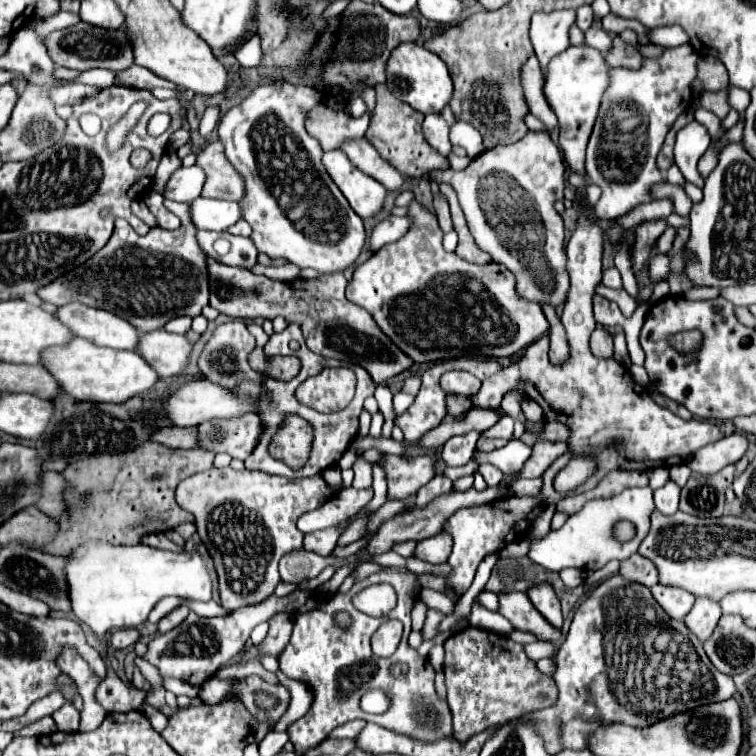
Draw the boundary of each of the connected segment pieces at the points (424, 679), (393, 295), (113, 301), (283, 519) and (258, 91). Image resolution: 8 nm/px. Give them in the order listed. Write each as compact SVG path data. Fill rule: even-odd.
M387 566L377 574L371 574L369 578L357 582L353 590L333 596L311 596L297 612L295 612L295 626L291 640L285 648L285 652L279 656L279 664L285 676L293 680L301 680L311 688L313 692L313 704L311 710L299 718L293 726L289 726L289 738L295 746L295 750L311 750L313 746L319 746L337 726L351 722L351 720L365 720L375 722L383 728L389 728L393 732L403 732L419 740L437 740L441 736L451 736L451 712L445 702L441 702L435 694L435 672L433 666L427 664L427 660L419 658L415 650L407 646L407 636L411 632L411 610L417 600L415 592L419 588L417 576L407 568L395 568ZM387 582L397 590L397 608L389 612L387 618L397 618L405 624L403 640L397 652L389 658L379 658L371 650L371 636L373 632L387 620L383 618L367 618L363 612L359 612L351 604L351 596L359 590ZM347 612L351 616L351 628L339 628L335 620L331 620L333 614ZM369 688L383 688L391 698L391 708L385 714L365 714L359 708L359 698Z
M411 202L409 216L413 218L409 232L403 238L399 238L395 244L385 244L367 262L357 266L353 272L353 280L347 284L347 298L363 306L373 316L381 332L389 336L391 342L405 356L409 356L415 364L473 356L477 352L497 358L513 356L525 350L535 340L539 340L549 330L549 322L543 310L537 304L525 302L517 296L513 274L505 266L495 262L477 266L461 260L457 254L445 252L441 244L443 232L437 224L437 218L431 212L427 212L421 204Z
M171 200L165 202L177 212L177 216L181 216L179 230L151 228L145 236L139 236L125 220L117 218L109 244L101 248L97 256L67 272L61 280L49 284L49 288L41 288L37 294L55 306L65 306L77 300L93 308L109 310L129 320L141 332L161 330L167 320L181 314L201 314L209 300L209 282L205 256L195 238L197 228L191 220L191 206Z
M211 468L209 472L195 474L177 486L177 504L195 516L197 532L215 560L223 608L237 610L243 606L261 604L273 594L275 586L281 582L277 570L279 560L287 552L303 548L303 534L295 526L297 518L309 510L319 508L329 498L331 488L325 484L321 474L309 478L285 478L263 472L251 472L245 468L239 472L233 468Z
M261 78L253 92L239 104L233 106L219 124L219 140L225 144L225 154L229 162L245 174L247 194L241 206L245 208L245 220L253 226L251 240L259 252L265 252L271 258L285 258L299 268L313 268L321 274L335 274L347 270L359 258L365 246L365 228L363 220L353 212L347 198L341 194L337 184L331 180L321 158L321 144L309 136L303 126L301 108L313 108L321 100L319 86L293 86L285 82L285 88L277 92L273 88L275 78Z

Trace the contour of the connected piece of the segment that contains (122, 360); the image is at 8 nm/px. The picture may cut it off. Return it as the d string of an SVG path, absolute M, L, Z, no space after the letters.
M75 338L73 344L67 344L65 348L49 348L49 352L45 352L43 366L59 384L63 384L63 390L69 396L89 402L123 404L133 396L145 394L161 380L161 376L137 352L97 346L85 338Z

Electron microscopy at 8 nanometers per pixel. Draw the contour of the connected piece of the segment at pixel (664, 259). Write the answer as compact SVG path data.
M661 254L661 256L651 258L649 272L651 272L651 280L653 282L667 280L667 276L669 276L669 254Z

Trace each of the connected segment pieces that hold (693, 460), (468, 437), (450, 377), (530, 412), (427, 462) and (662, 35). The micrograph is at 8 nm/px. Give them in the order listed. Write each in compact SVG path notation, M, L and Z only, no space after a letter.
M733 432L713 444L707 444L705 448L699 448L687 460L687 466L699 474L715 474L721 468L725 468L727 464L739 462L739 458L747 452L747 444L749 442L747 442L745 434Z
M469 432L465 436L457 436L457 438L449 438L447 444L441 448L441 458L447 466L463 466L471 460L475 446L477 446L479 434L477 432Z
M451 370L441 376L441 388L445 394L461 394L461 396L475 396L481 388L481 382L475 380L473 374L463 370Z
M525 398L525 400L523 400L523 404L521 404L521 408L523 408L525 418L527 418L529 422L543 422L543 420L545 420L543 410L541 410L541 406L539 406L535 400Z
M385 454L381 462L387 472L389 482L389 498L391 500L407 500L417 488L425 486L431 478L437 476L437 458L435 456L417 456L417 458L401 458Z
M681 26L653 28L653 44L661 44L665 48L677 48L677 46L689 44L689 36Z

